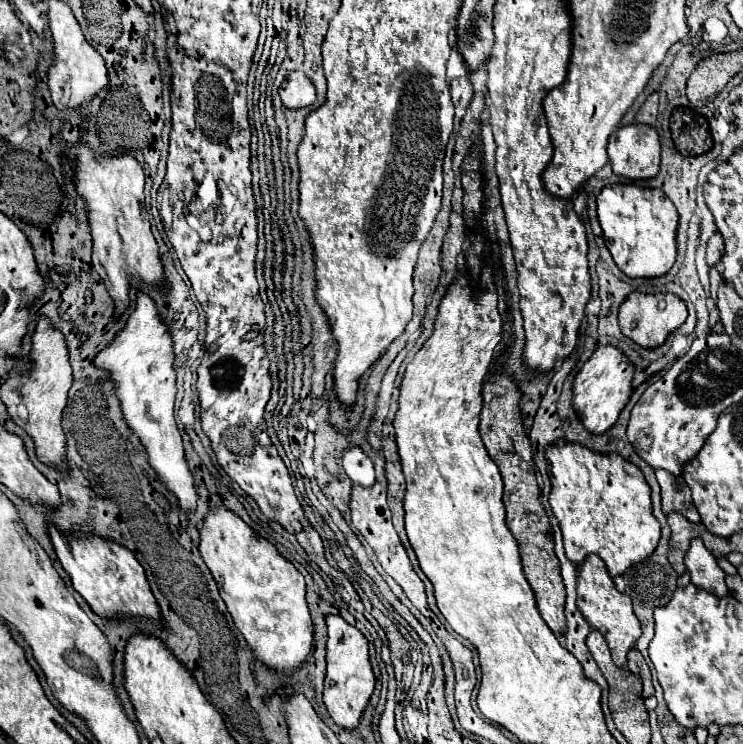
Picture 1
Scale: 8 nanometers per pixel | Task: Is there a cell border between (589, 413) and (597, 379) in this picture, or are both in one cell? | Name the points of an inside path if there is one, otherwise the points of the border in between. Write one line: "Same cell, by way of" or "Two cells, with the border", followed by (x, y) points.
Same cell, by way of (595, 396)

